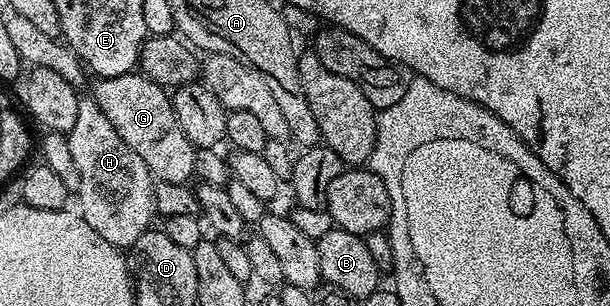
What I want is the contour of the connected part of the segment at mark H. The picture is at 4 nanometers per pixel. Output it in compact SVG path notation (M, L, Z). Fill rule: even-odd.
M91 96L81 97L75 126L67 133L67 138L71 158L79 171L80 186L75 196L79 198L80 217L102 243L128 249L150 229L150 222L155 218L155 181L143 158L119 138L118 131Z

